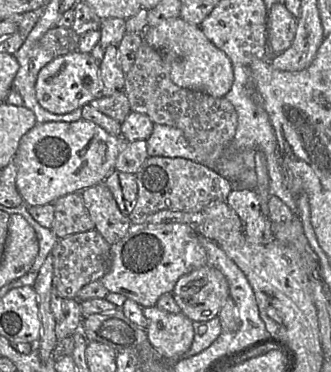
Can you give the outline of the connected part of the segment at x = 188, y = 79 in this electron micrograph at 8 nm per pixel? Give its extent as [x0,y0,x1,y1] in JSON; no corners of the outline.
[143,17,234,97]

